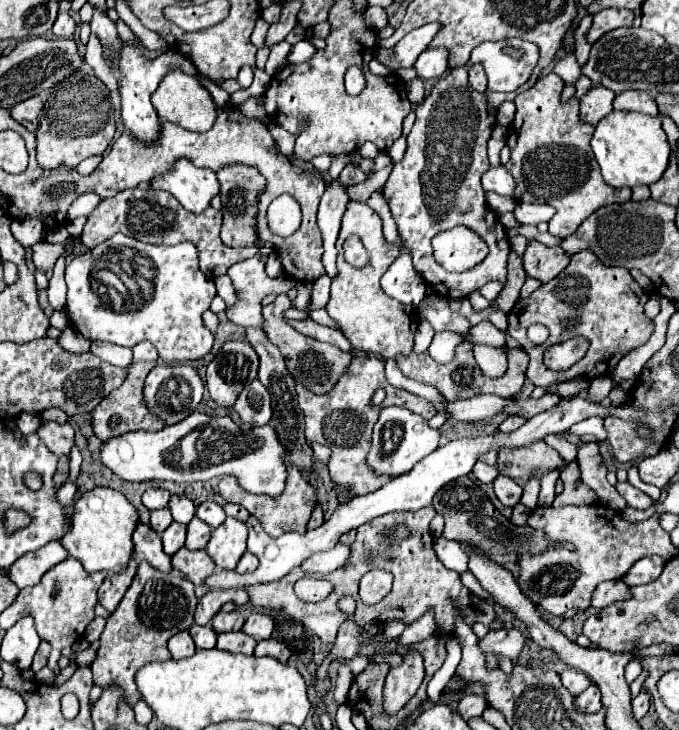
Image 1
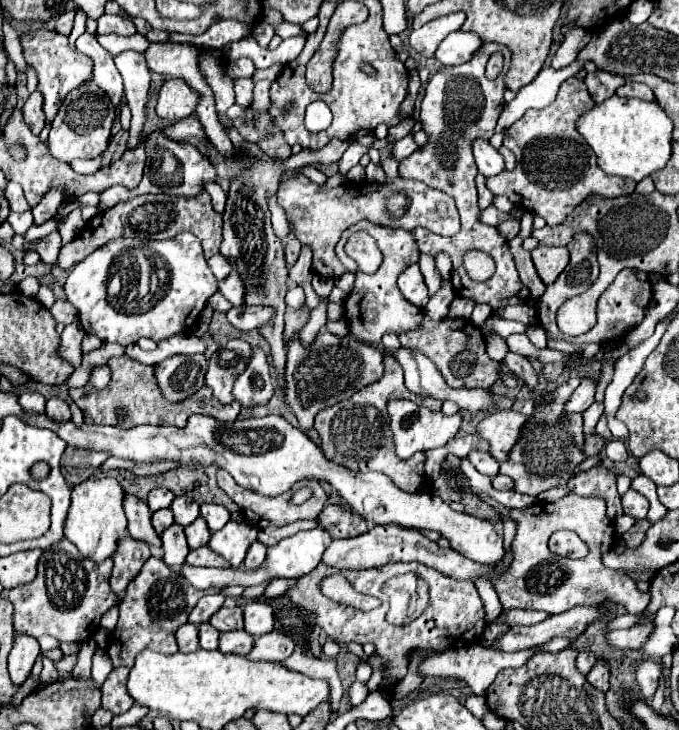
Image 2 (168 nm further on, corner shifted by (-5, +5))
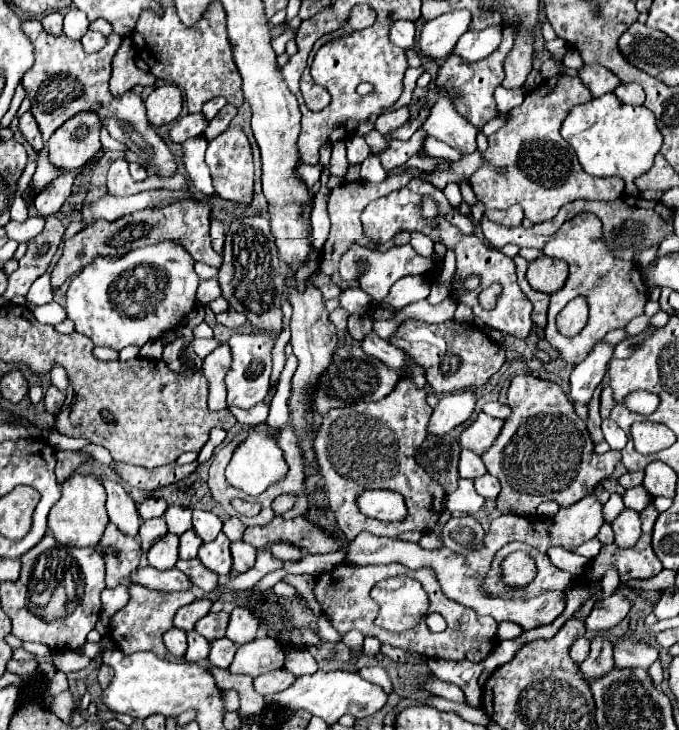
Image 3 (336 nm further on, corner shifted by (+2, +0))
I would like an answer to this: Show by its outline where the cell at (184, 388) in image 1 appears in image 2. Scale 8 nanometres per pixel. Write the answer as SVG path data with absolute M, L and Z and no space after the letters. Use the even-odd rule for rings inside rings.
M172 356L154 366L154 374L164 398L182 402L204 386L208 362L204 356Z

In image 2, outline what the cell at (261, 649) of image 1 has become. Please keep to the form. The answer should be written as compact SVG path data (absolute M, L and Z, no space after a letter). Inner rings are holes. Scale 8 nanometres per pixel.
M268 632L260 638L256 638L252 652L248 654L250 660L270 660L270 662L284 662L294 652L294 640L280 634L280 632Z

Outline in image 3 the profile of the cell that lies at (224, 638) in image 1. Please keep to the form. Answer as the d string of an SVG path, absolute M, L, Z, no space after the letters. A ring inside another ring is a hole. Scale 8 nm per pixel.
M227 637L223 639L215 639L211 641L211 651L209 651L209 661L215 665L215 667L221 667L221 669L227 669L235 657L235 651L237 647L233 645L233 641L229 641Z

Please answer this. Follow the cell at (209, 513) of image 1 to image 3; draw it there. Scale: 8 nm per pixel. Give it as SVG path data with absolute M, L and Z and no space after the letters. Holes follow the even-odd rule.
M193 511L193 529L203 539L203 543L213 541L221 533L223 521L209 511Z

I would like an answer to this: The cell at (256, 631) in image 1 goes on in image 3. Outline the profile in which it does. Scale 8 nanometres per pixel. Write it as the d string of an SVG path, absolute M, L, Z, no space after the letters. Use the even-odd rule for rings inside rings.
M235 607L231 611L231 619L229 619L229 627L227 627L227 637L235 643L235 645L243 645L247 641L255 639L259 621L253 617L253 613L245 607Z

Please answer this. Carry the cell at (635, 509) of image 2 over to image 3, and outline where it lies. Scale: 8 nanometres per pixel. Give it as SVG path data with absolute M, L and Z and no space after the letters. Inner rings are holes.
M625 509L615 521L613 521L613 533L615 533L615 545L617 547L633 547L641 535L641 519L639 513L633 509Z

